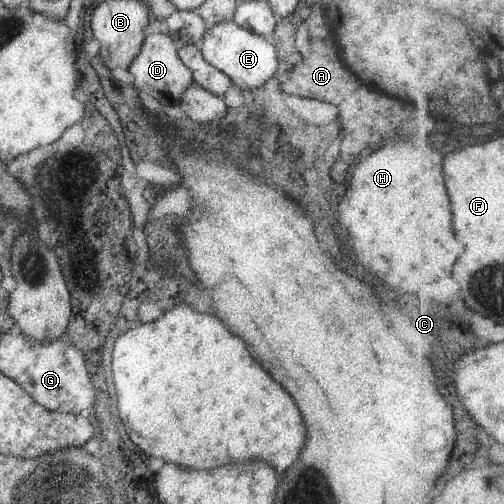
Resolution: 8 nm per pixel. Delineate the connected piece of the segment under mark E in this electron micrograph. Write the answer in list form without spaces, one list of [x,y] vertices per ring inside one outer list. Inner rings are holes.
[[[232,20],[206,28],[197,47],[207,64],[223,72],[245,94],[250,94],[253,88],[263,89],[263,84],[281,67],[278,52],[268,38],[237,26]]]

